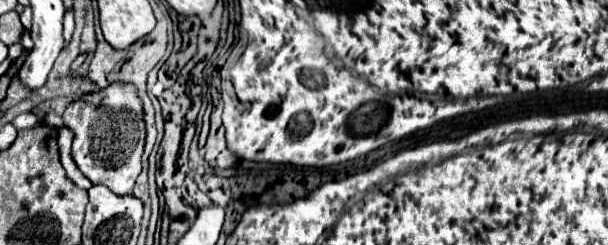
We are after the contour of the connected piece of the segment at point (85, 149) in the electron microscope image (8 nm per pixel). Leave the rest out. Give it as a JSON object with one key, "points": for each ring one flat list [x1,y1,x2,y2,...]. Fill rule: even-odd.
{"points":[[113,83,95,95,83,95,83,101,75,101,67,107,63,121,65,127,75,133,71,155,81,173,93,185,105,185,121,197,131,195,135,179,141,173,141,153,145,145,143,109,135,87]]}

